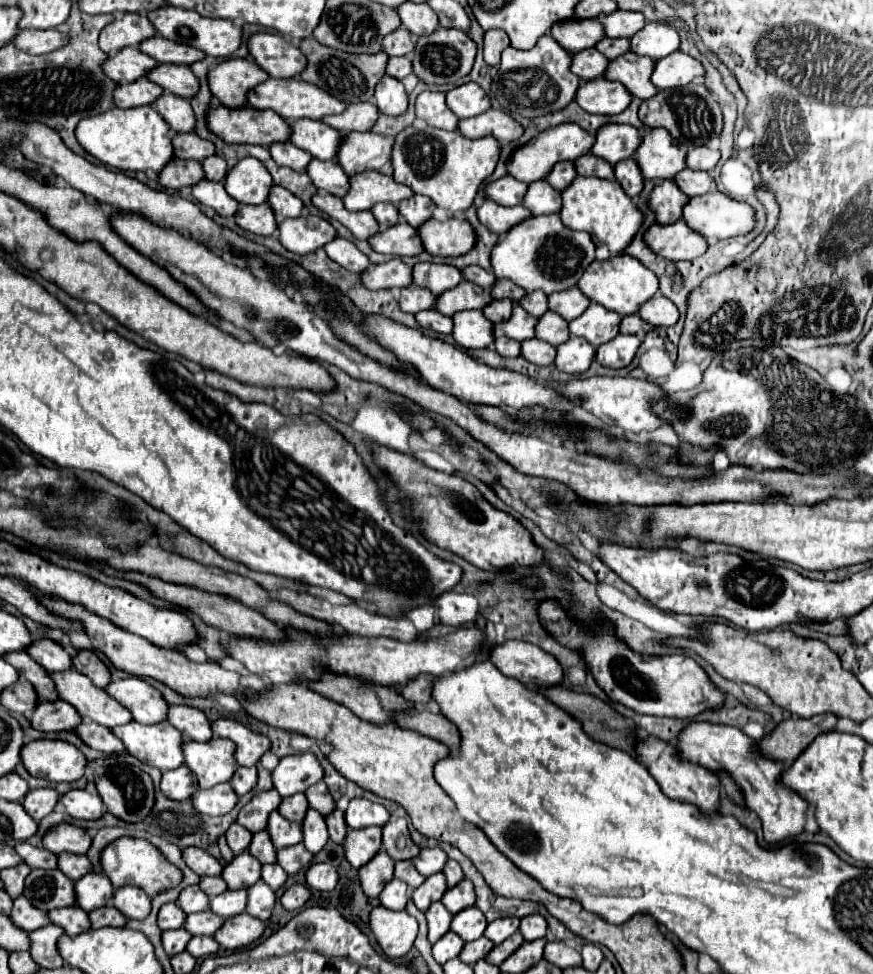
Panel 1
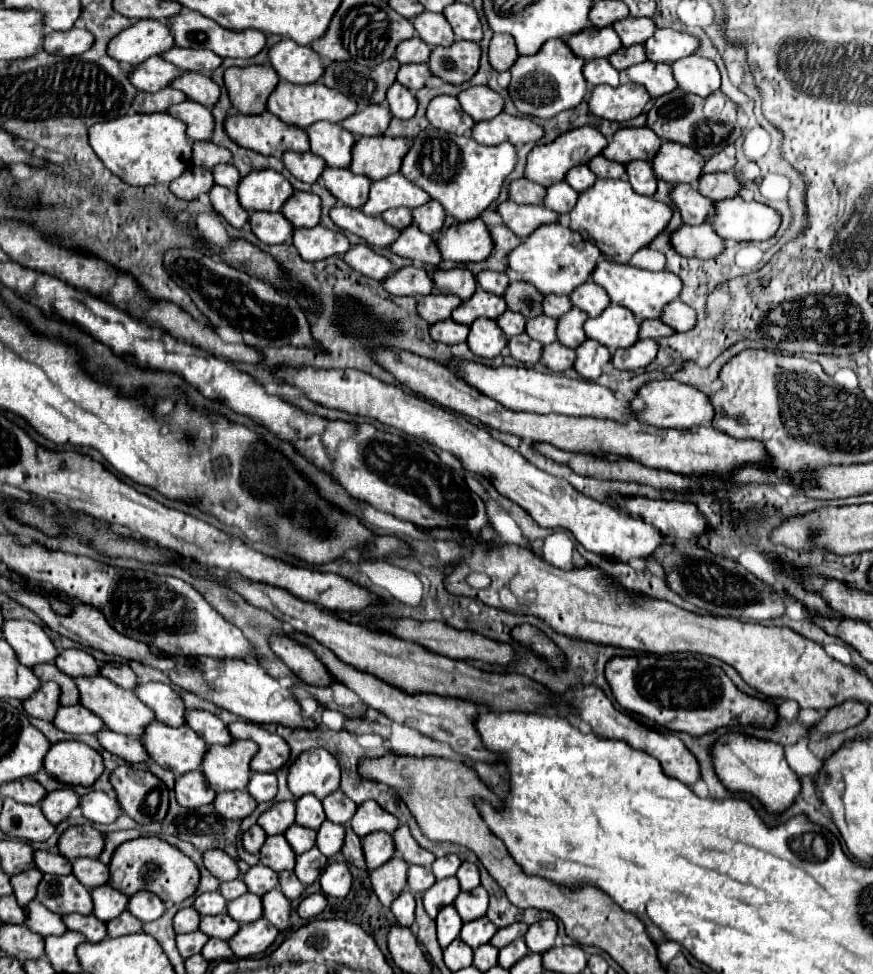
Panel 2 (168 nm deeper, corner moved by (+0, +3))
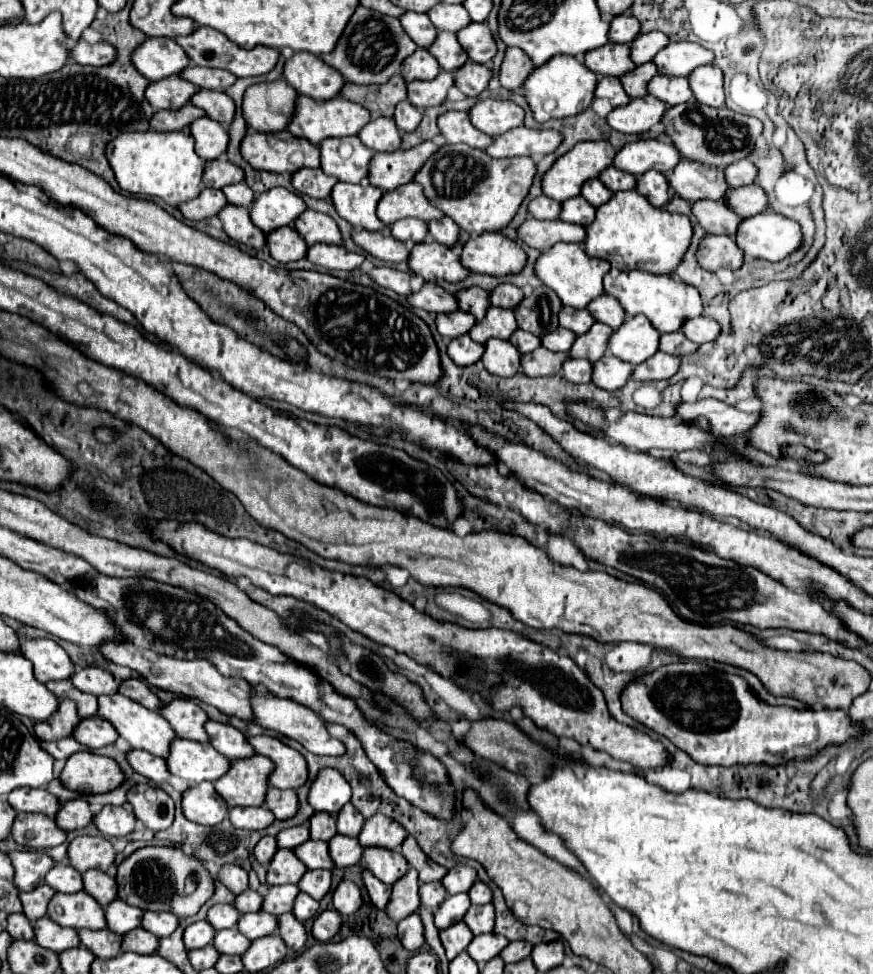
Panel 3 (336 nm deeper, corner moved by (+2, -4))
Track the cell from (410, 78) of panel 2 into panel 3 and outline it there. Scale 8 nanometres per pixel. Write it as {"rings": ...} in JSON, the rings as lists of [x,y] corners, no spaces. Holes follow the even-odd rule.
{"rings":[[[444,71],[438,75],[438,79],[432,79],[430,83],[408,83],[408,101],[416,109],[442,105],[452,85],[454,85],[454,75]]]}

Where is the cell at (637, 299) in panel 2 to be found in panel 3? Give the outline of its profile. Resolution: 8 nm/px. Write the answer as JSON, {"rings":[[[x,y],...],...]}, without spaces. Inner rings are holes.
{"rings":[[[618,271],[608,273],[604,279],[604,289],[608,295],[616,297],[628,315],[646,315],[654,327],[662,333],[678,331],[686,319],[702,317],[704,305],[696,287],[676,281],[670,275],[646,275],[642,271]]]}

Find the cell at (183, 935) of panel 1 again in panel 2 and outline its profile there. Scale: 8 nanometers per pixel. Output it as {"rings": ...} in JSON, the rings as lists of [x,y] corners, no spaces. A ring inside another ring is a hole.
{"rings":[[[200,930],[190,932],[190,934],[176,934],[176,948],[182,958],[194,956],[200,952],[200,948],[206,944],[208,936],[204,936]]]}

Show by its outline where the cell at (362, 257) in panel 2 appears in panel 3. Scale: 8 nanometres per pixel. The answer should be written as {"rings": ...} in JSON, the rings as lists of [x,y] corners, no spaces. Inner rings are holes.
{"rings":[[[374,267],[368,275],[370,275],[380,287],[392,289],[392,291],[396,291],[398,295],[408,297],[408,295],[412,293],[410,273],[404,273],[404,271],[398,271],[398,269],[390,269],[390,267]]]}

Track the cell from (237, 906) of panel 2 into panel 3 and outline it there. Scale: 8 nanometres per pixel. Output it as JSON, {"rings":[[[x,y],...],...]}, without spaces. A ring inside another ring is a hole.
{"rings":[[[266,911],[246,913],[242,915],[242,923],[238,923],[238,931],[252,941],[266,937],[266,935],[274,935],[278,931],[278,917]]]}

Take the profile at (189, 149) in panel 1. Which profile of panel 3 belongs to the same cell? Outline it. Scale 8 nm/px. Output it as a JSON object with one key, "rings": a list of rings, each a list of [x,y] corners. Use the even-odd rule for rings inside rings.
{"rings":[[[226,157],[216,159],[214,163],[206,165],[206,175],[204,175],[204,187],[210,189],[220,189],[232,183],[242,183],[244,181],[244,169],[238,165],[230,163]]]}

